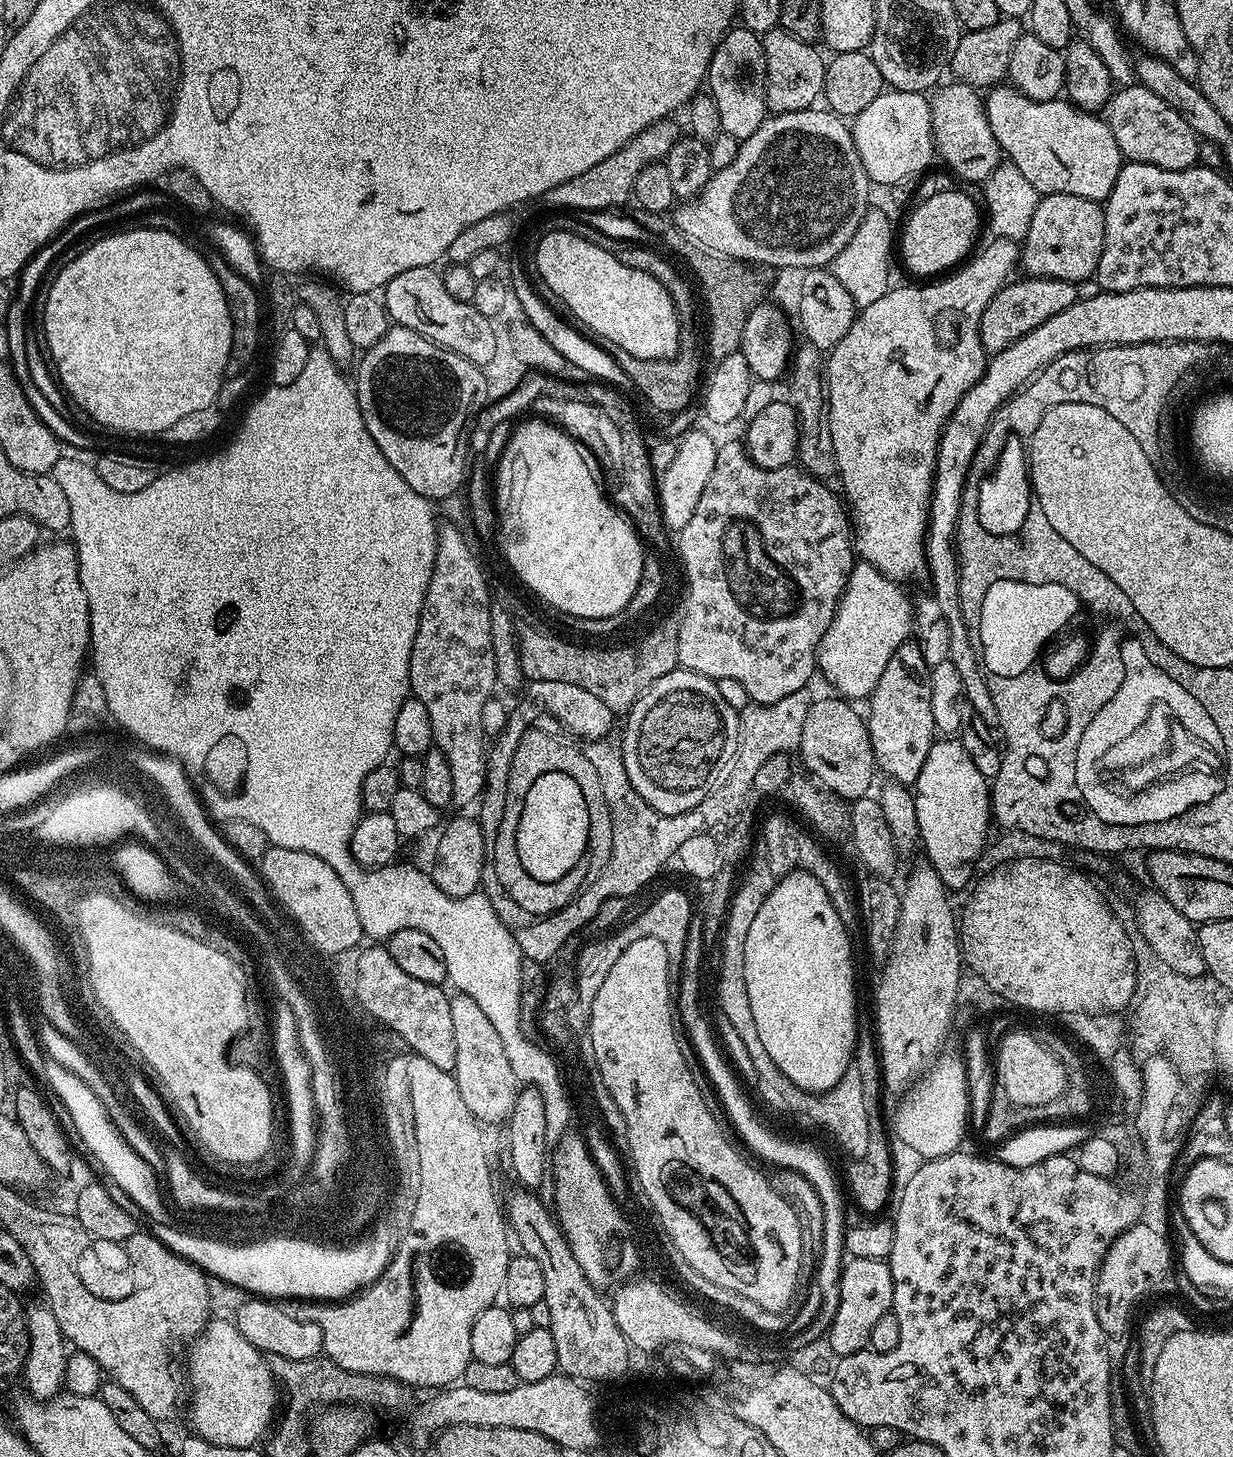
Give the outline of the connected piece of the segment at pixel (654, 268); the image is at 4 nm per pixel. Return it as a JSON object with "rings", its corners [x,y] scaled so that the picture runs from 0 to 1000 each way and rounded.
{"rings":[[[512,169],[511,170],[500,174],[500,177],[508,183],[511,183],[514,185],[521,185],[524,188],[527,188],[530,191],[534,191],[537,194],[539,199],[545,202],[545,206],[548,208],[548,216],[552,218],[552,239],[548,241],[548,244],[544,247],[521,247],[521,246],[514,246],[514,243],[508,243],[508,240],[504,239],[494,238],[492,240],[495,246],[501,248],[501,251],[508,255],[508,259],[513,263],[515,268],[519,268],[530,279],[535,283],[542,283],[541,284],[547,284],[554,283],[556,280],[562,277],[561,271],[565,271],[566,264],[569,261],[569,255],[568,258],[568,242],[564,240],[564,209],[561,207],[561,200],[558,198],[558,195],[553,190],[548,187],[548,184],[542,178],[538,178],[532,173],[525,173],[524,171],[519,170],[522,169]]]}

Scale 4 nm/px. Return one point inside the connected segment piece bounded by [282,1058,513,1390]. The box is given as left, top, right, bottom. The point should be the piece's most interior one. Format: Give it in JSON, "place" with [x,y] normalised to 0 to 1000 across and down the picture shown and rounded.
{"place":[335,909]}

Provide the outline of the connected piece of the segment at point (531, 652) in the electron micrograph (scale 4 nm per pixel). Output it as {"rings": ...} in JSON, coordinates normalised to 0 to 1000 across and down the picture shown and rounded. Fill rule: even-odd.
{"rings":[[[539,428],[525,434],[519,445],[506,445],[506,447],[470,447],[470,445],[461,445],[454,439],[444,439],[444,437],[436,437],[435,434],[425,434],[422,440],[422,454],[426,465],[429,467],[462,468],[479,474],[484,479],[488,479],[498,490],[509,490],[516,480],[534,465],[548,461],[550,458],[549,429]]]}

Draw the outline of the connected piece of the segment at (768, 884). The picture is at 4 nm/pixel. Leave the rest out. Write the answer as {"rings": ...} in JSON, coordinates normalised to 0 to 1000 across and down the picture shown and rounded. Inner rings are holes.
{"rings":[[[620,590],[609,592],[606,594],[607,599],[596,607],[594,618],[590,620],[590,627],[587,630],[586,640],[587,640],[587,649],[584,651],[584,668],[581,670],[581,689],[587,697],[589,702],[594,705],[598,714],[615,711],[615,704],[612,702],[612,695],[608,693],[608,685],[605,682],[605,641],[608,641],[608,636],[618,620],[628,611],[626,601],[622,598]]]}

